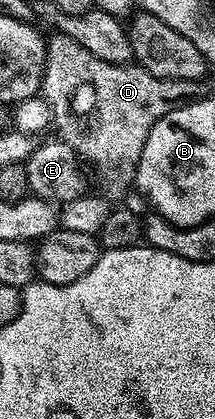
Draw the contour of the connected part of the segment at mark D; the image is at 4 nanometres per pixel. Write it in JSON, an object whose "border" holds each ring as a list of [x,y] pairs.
{"border":[[[50,35],[46,43],[40,95],[49,104],[56,139],[73,148],[78,161],[93,167],[106,197],[121,196],[137,179],[139,158],[151,126],[171,110],[198,99],[196,81],[168,80],[140,66],[103,62],[75,38]]]}

